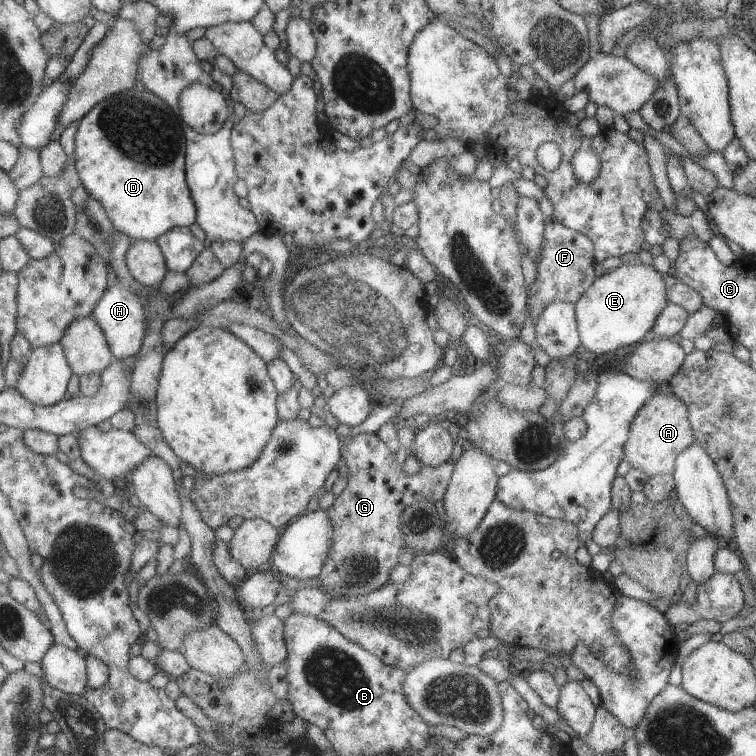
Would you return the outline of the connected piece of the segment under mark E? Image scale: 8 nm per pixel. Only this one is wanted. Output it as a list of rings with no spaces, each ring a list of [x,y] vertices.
[[[623,264],[605,272],[574,303],[580,344],[595,355],[625,351],[651,335],[655,320],[667,304],[662,274],[652,265]]]

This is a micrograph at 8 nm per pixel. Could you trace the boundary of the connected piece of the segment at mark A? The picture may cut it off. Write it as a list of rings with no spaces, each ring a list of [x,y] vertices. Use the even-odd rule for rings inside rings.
[[[672,393],[651,396],[635,414],[629,428],[629,437],[625,442],[624,459],[633,469],[640,469],[647,475],[672,475],[677,454],[695,444],[685,404]]]

